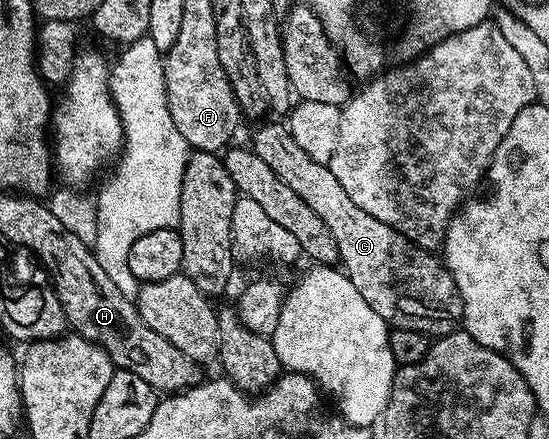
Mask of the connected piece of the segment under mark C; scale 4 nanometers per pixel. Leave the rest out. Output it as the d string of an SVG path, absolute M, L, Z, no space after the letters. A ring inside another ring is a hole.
M272 121L258 126L250 148L314 215L318 215L318 219L322 219L322 223L326 223L330 235L334 235L334 243L338 243L342 272L358 287L358 295L362 295L389 326L429 335L443 335L457 328L464 315L464 304L443 260L436 258L435 261L429 250L420 249L394 231L394 227L374 219L374 215L366 215L366 211L346 195L342 183L334 179L334 171L310 159L310 155L298 147L287 124Z

